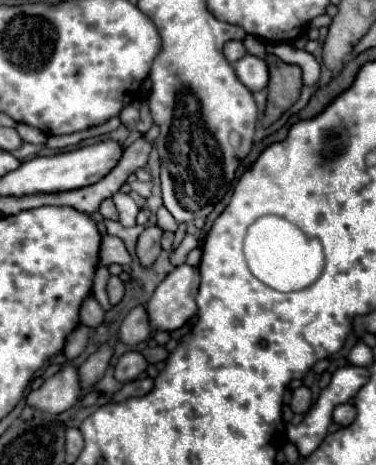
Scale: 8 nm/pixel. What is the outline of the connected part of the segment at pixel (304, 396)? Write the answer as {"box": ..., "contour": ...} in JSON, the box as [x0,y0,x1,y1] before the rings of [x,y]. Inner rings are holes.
{"box":[290,386,312,414],"contour":[[[300,386],[294,390],[292,394],[292,402],[290,402],[290,408],[294,414],[304,414],[308,412],[308,408],[312,406],[312,396],[310,396],[310,390],[306,386]]]}

